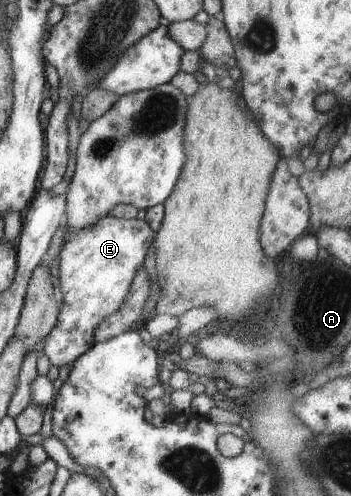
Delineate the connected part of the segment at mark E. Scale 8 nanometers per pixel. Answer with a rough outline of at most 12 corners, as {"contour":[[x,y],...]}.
{"contour":[[105,215],[65,233],[60,307],[41,349],[57,368],[124,305],[154,238]]}

